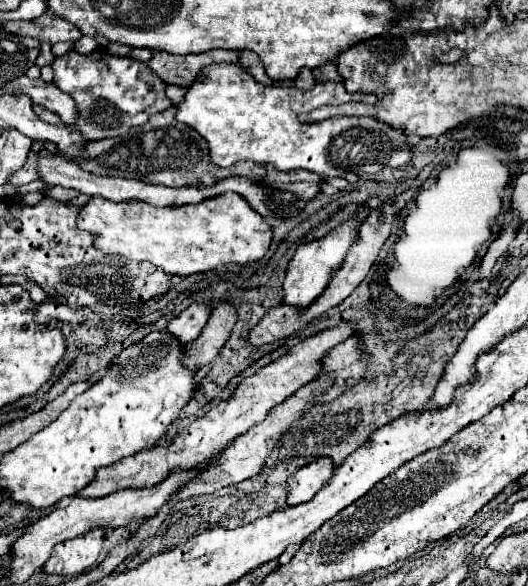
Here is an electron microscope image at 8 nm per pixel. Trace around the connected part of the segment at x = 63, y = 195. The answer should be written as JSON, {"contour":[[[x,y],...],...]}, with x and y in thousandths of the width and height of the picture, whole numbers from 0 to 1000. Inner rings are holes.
{"contour":[[[97,319],[85,333],[93,336],[104,336],[112,343],[134,343],[134,340],[146,340],[153,329],[142,326],[142,323],[123,323],[123,319]]]}

